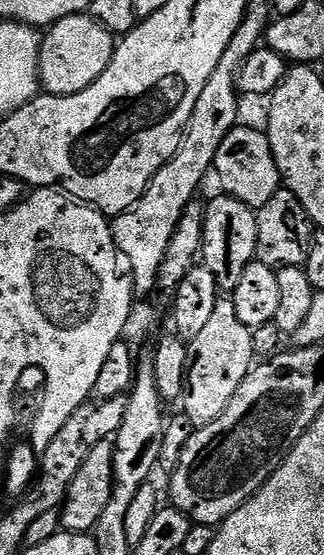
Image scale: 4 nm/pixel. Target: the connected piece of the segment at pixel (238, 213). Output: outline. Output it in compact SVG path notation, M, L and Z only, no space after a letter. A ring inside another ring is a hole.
M226 195L218 196L205 205L201 261L209 271L213 271L213 279L217 279L220 290L233 291L237 283L241 283L245 267L249 267L249 263L256 260L258 219L256 210L245 203Z

